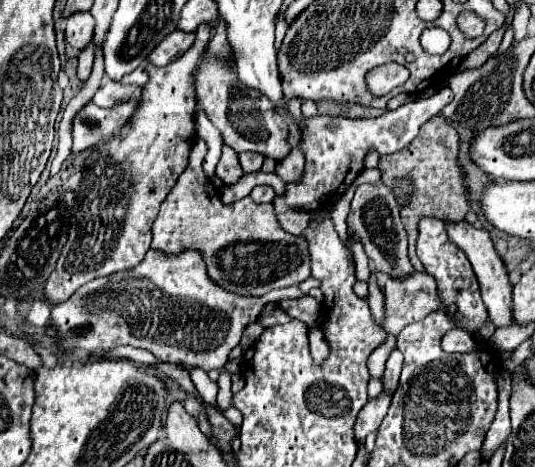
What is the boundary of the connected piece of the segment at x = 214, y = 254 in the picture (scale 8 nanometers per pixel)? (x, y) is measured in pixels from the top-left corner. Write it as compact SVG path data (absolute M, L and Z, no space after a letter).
M197 139L191 147L189 165L179 175L175 187L161 203L159 215L153 223L153 249L165 253L179 253L183 249L199 249L205 255L209 277L215 283L237 295L265 295L273 289L299 285L311 275L309 241L305 235L291 235L275 219L269 203L261 205L261 219L249 225L249 215L259 213L259 205L251 197L243 197L225 205L219 193L211 187L202 167L207 143Z

